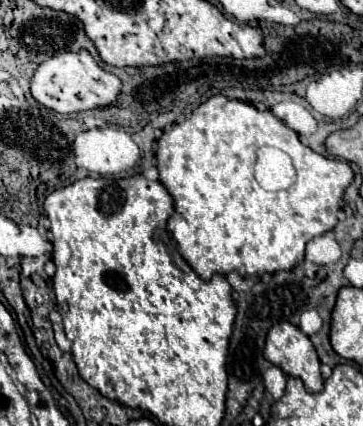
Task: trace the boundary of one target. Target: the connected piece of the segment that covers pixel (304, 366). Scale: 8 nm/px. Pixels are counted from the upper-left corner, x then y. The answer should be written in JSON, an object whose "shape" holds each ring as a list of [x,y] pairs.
{"shape":[[[279,322],[269,330],[265,358],[279,366],[285,374],[301,378],[309,392],[323,390],[323,378],[319,372],[321,362],[317,352],[311,340],[291,322]]]}

